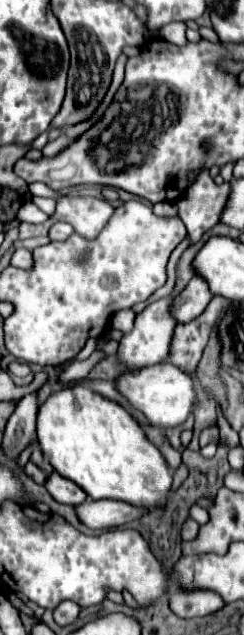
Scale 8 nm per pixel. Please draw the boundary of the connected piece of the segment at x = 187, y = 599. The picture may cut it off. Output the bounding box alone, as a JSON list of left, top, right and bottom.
[169,590,225,618]

